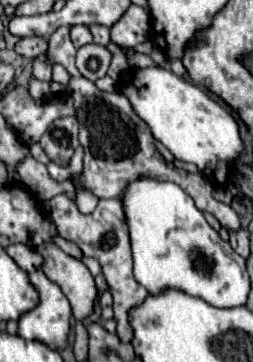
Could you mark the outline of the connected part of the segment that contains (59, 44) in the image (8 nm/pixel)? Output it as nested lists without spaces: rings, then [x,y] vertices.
[[[62,26],[50,36],[48,54],[50,54],[52,62],[62,64],[72,76],[80,76],[80,72],[76,70],[75,65],[76,53],[77,49],[70,40],[70,26]]]

